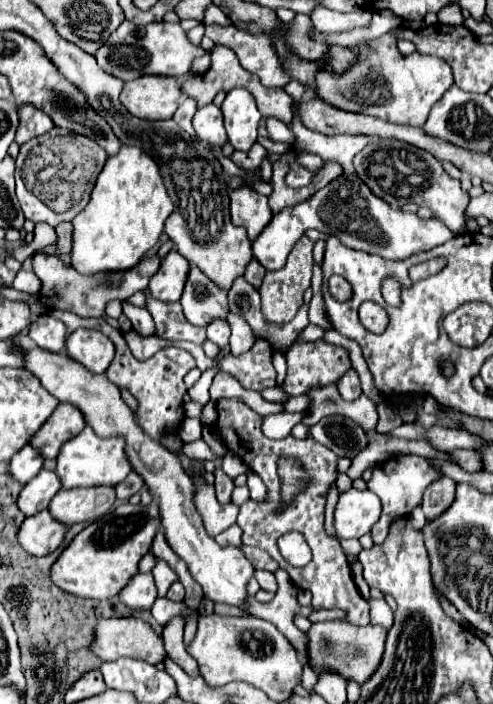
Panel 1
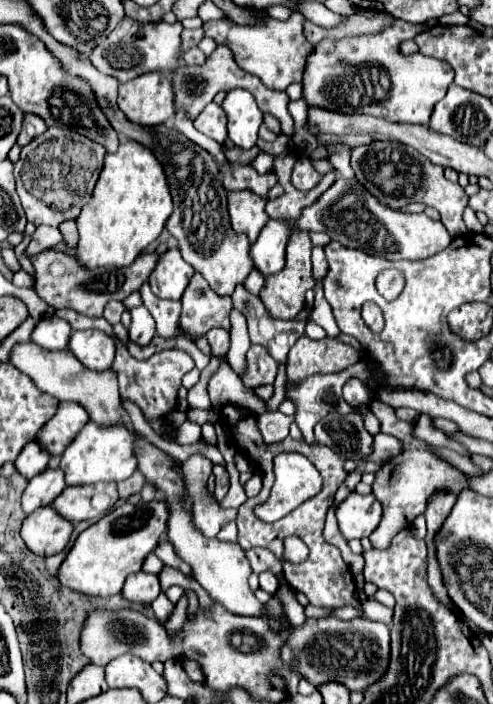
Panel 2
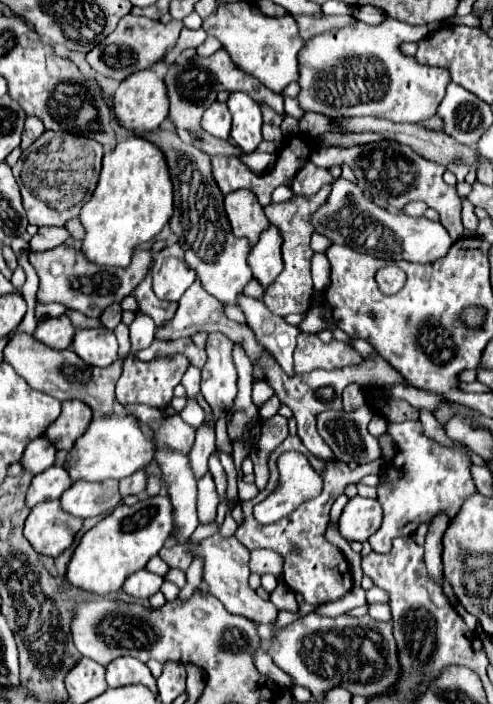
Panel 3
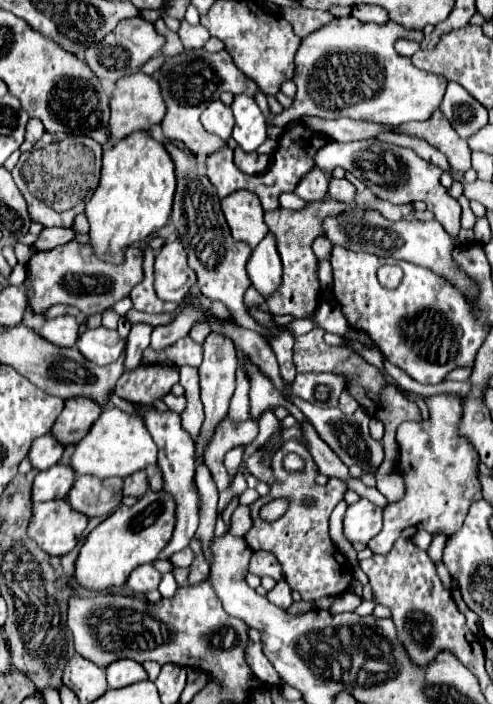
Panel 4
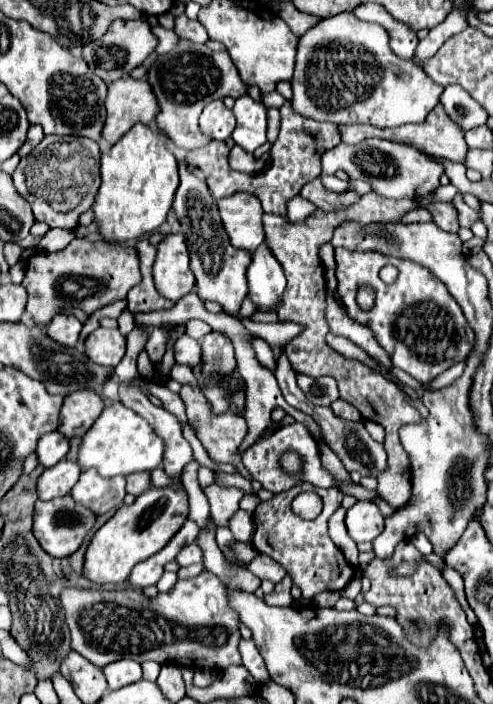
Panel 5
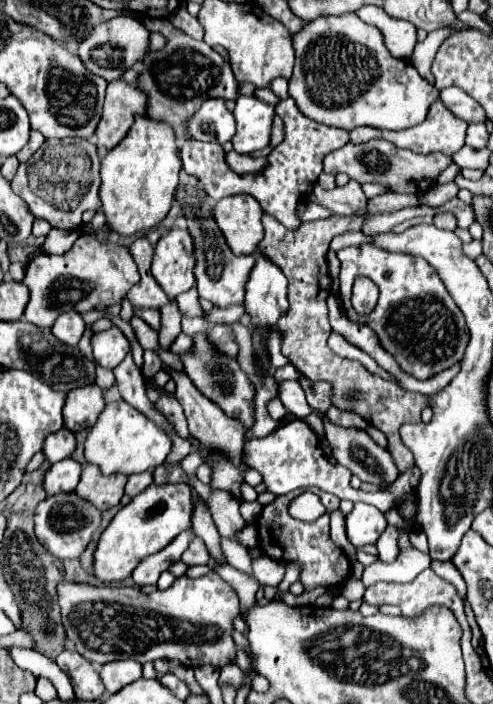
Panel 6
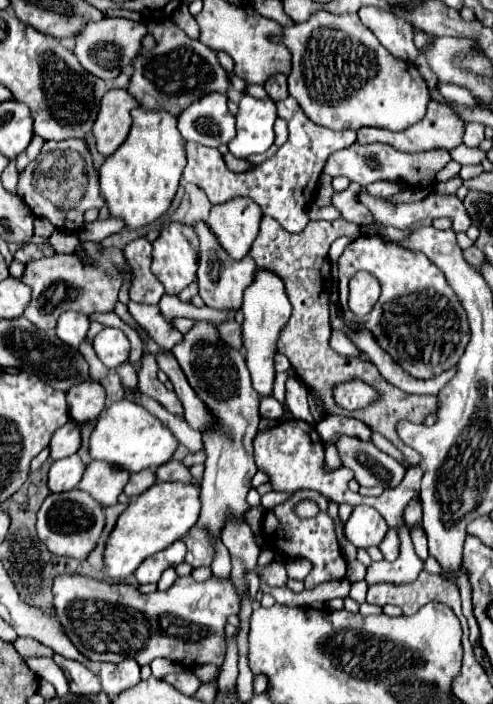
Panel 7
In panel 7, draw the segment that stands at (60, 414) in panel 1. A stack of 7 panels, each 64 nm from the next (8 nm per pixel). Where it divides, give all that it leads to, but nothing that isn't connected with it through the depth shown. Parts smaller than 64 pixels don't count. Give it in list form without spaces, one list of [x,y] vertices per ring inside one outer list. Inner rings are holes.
[[[86,380],[84,384],[76,384],[66,392],[70,420],[78,426],[92,424],[104,410],[104,386],[94,380]]]

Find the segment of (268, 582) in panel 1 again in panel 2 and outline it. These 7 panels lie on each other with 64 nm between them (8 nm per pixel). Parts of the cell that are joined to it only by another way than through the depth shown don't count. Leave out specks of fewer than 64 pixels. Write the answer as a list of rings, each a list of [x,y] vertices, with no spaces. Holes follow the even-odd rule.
[[[262,572],[260,574],[260,588],[268,594],[274,594],[278,590],[278,578],[272,572]]]

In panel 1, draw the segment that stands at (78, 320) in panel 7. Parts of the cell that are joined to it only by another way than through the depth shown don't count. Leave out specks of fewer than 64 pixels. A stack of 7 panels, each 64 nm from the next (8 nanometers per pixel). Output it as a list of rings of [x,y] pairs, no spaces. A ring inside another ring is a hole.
[[[42,314],[32,320],[28,338],[48,352],[62,352],[66,340],[66,328],[50,314]]]

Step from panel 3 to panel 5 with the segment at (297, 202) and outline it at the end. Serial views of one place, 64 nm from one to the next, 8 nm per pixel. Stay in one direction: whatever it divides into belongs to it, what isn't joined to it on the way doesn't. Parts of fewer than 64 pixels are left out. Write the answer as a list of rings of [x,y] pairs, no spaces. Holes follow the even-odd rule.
[[[370,192],[348,208],[334,210],[334,212],[324,212],[316,210],[308,218],[300,222],[290,222],[284,216],[278,214],[264,214],[264,230],[266,230],[266,242],[276,254],[276,260],[282,264],[288,286],[282,294],[282,300],[276,308],[276,314],[280,322],[298,322],[304,324],[306,330],[290,340],[286,344],[286,354],[288,360],[292,362],[294,370],[298,374],[308,374],[308,376],[332,376],[338,380],[340,388],[340,398],[352,402],[360,414],[366,420],[374,420],[384,426],[386,430],[386,440],[384,448],[388,452],[388,468],[380,472],[378,476],[378,494],[392,506],[398,508],[410,498],[410,478],[408,478],[408,454],[404,452],[400,440],[398,440],[398,428],[408,422],[420,422],[422,416],[420,412],[404,398],[404,394],[398,390],[398,386],[390,380],[386,380],[382,374],[374,372],[366,364],[346,358],[340,352],[332,350],[326,344],[326,334],[328,334],[328,324],[324,318],[324,294],[326,294],[326,282],[324,282],[324,266],[318,258],[318,248],[324,242],[330,242],[332,232],[336,224],[342,224],[344,220],[358,220],[362,224],[380,220],[380,222],[400,222],[406,212],[414,210],[418,204],[416,200],[388,200],[382,196],[376,196],[376,192]]]

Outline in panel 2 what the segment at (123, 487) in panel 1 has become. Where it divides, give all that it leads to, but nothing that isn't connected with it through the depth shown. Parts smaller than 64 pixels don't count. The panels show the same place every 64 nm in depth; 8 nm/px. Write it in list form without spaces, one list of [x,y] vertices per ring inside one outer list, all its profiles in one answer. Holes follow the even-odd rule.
[[[136,470],[130,478],[126,478],[126,480],[122,480],[122,482],[118,484],[118,494],[120,494],[120,498],[122,498],[122,500],[126,500],[128,496],[138,494],[138,492],[142,490],[144,482],[146,482],[146,480],[144,480],[144,474]]]

